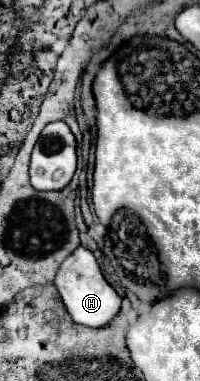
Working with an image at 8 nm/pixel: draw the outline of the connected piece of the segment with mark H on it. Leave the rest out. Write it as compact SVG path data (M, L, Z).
M78 246L60 264L60 268L56 272L56 278L54 278L54 284L58 288L58 294L60 294L66 310L70 312L74 322L78 322L78 324L96 328L96 326L102 326L102 324L110 322L116 316L116 312L120 310L120 296L116 294L116 290L102 276L94 254L84 246Z

